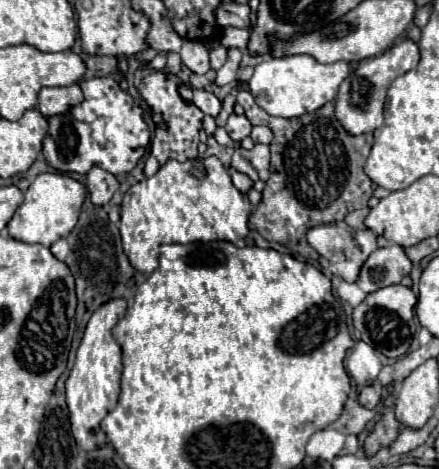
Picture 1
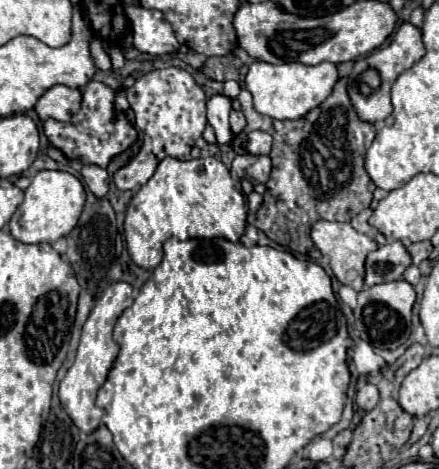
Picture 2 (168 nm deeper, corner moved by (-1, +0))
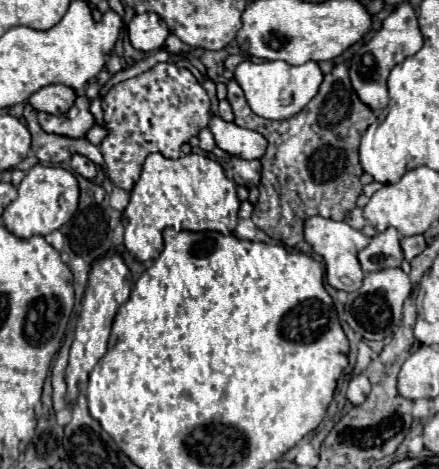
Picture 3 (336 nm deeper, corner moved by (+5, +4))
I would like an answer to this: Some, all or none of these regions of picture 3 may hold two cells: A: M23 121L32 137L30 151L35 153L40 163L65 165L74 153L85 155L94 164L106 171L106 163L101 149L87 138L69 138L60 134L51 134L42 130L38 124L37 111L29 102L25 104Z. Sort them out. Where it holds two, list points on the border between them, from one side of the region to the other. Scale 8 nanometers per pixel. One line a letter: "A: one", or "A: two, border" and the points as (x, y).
A: one

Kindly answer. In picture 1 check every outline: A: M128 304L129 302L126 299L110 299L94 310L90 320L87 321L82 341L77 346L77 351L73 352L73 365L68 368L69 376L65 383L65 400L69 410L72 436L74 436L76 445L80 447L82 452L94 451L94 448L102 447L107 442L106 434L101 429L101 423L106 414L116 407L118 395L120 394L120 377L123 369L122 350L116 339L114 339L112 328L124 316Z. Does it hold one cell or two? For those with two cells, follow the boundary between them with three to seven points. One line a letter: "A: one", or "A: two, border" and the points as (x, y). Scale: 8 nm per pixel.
A: one

